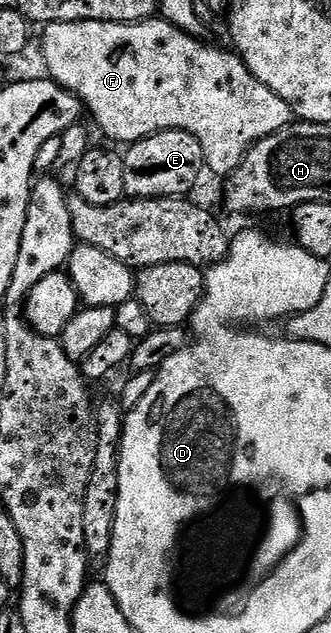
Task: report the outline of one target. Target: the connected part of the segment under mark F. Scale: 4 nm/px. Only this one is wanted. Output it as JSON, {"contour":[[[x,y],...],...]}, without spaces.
{"contour":[[[161,19],[129,21],[128,23],[120,23],[119,21],[51,21],[43,29],[46,30],[42,33],[42,57],[46,60],[47,71],[50,72],[47,73],[49,80],[54,81],[61,89],[66,89],[77,95],[82,100],[88,117],[91,117],[102,128],[104,136],[111,137],[114,141],[133,143],[169,129],[188,131],[188,135],[197,139],[204,151],[206,169],[209,172],[219,173],[219,178],[225,179],[230,176],[232,171],[236,171],[236,167],[240,167],[244,155],[256,142],[276,131],[285,129],[287,125],[291,124],[292,114],[288,103],[284,103],[284,99],[280,99],[280,95],[276,95],[276,91],[264,87],[264,83],[260,83],[260,79],[256,79],[256,75],[252,75],[252,71],[248,71],[248,67],[237,52],[225,53],[224,50],[217,49],[214,45],[202,45],[206,43],[197,37],[188,36],[184,31],[180,31],[167,21]]]}

